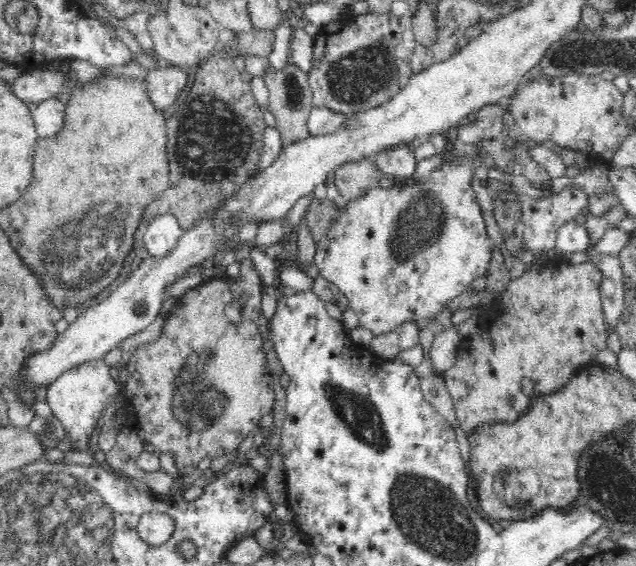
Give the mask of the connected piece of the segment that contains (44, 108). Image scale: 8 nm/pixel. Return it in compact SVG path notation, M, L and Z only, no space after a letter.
M50 98L41 102L33 111L32 117L39 138L54 137L64 126L66 104L59 99Z

